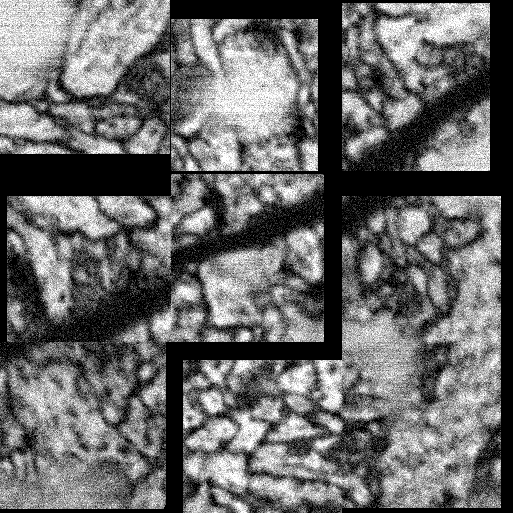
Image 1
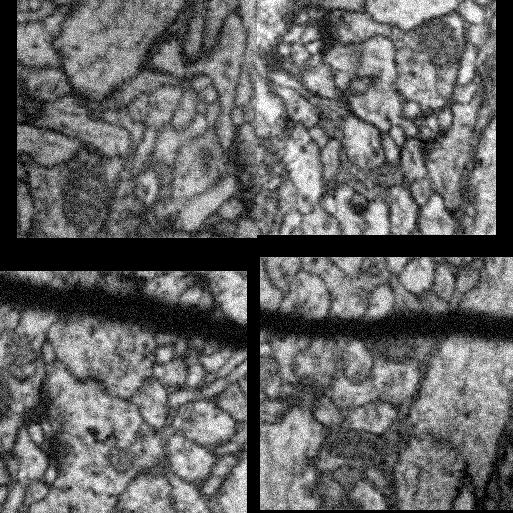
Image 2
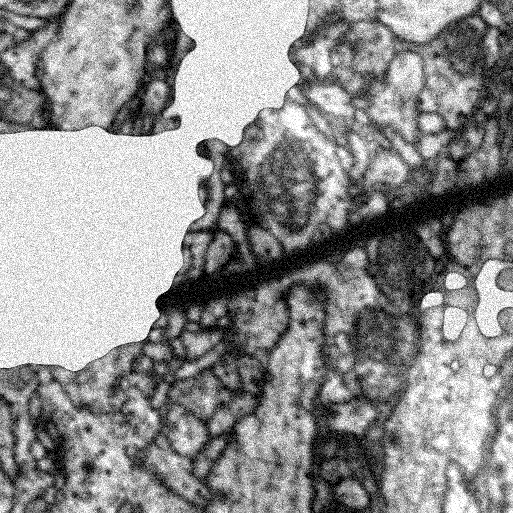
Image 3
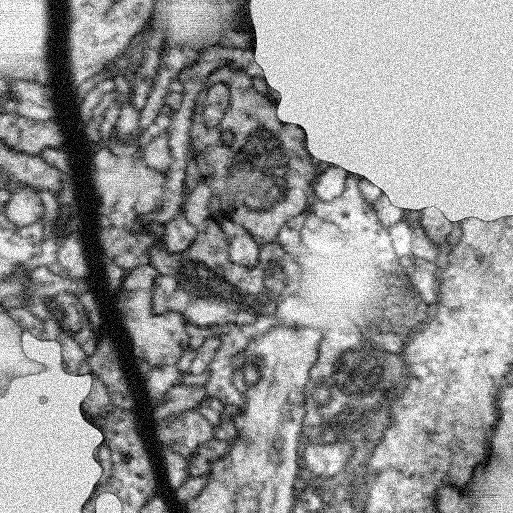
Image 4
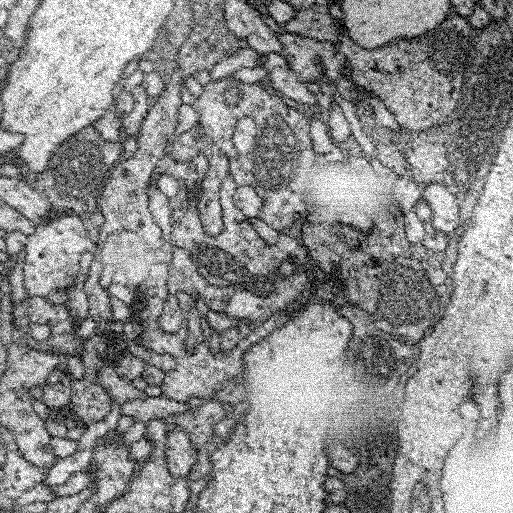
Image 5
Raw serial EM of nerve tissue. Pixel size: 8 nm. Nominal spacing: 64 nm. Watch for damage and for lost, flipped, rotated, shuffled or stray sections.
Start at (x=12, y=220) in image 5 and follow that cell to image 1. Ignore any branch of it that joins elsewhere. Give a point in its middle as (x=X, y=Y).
(x=17, y=316)

